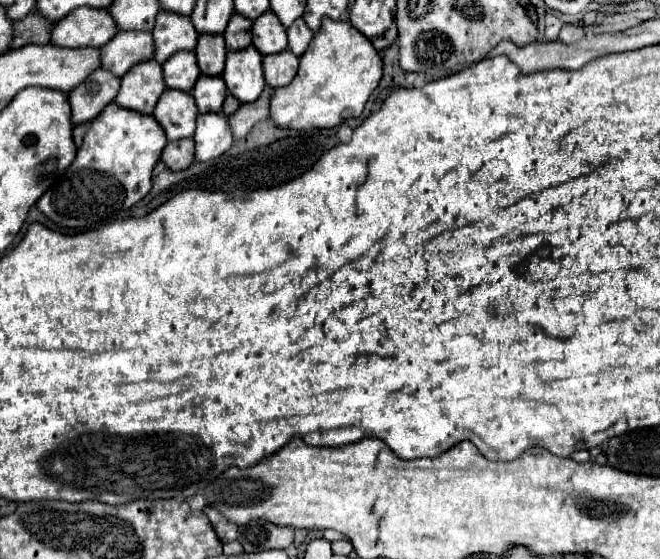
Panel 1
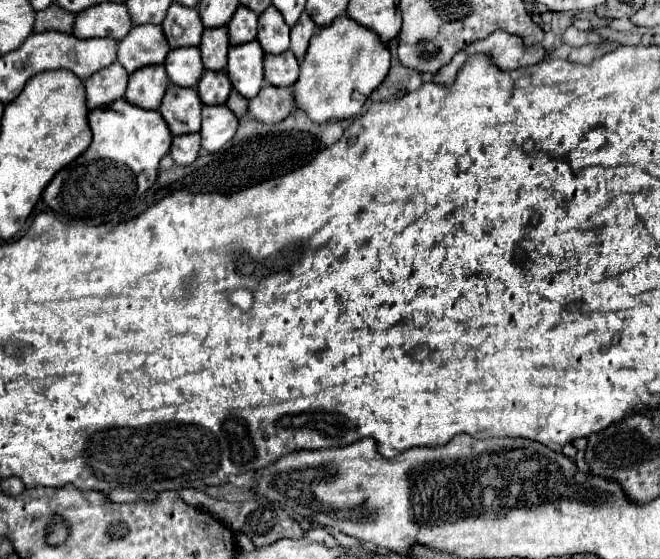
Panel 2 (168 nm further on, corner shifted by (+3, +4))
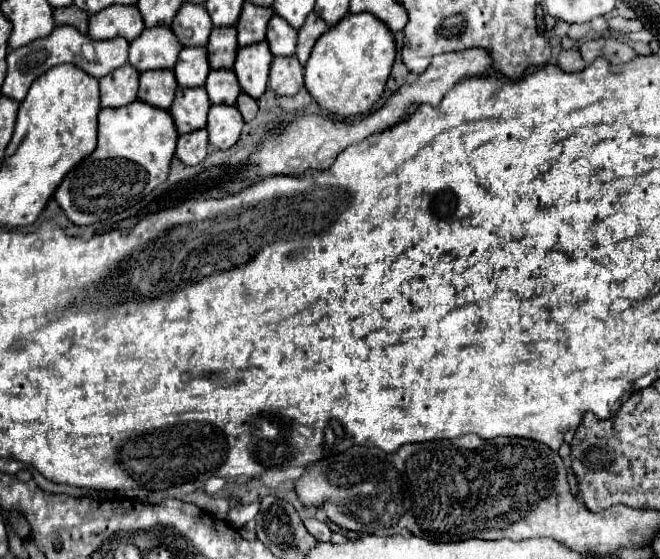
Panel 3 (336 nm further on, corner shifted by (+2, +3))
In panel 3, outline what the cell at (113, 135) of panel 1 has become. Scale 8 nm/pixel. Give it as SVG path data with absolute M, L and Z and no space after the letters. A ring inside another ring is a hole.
M141 100L121 108L103 108L99 112L99 144L95 152L65 176L55 200L67 218L79 226L123 212L167 180L177 138L177 128L167 110L157 110Z

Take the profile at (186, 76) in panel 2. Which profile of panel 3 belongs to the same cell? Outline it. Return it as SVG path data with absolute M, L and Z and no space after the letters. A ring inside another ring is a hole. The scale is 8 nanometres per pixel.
M183 48L173 72L177 76L179 86L185 86L185 88L203 86L207 74L211 72L205 48L197 48L197 50Z

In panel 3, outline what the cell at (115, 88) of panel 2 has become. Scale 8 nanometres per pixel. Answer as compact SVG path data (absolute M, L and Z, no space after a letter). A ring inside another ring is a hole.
M127 62L117 68L113 74L107 74L99 80L101 84L101 106L103 108L119 108L137 98L139 72Z

